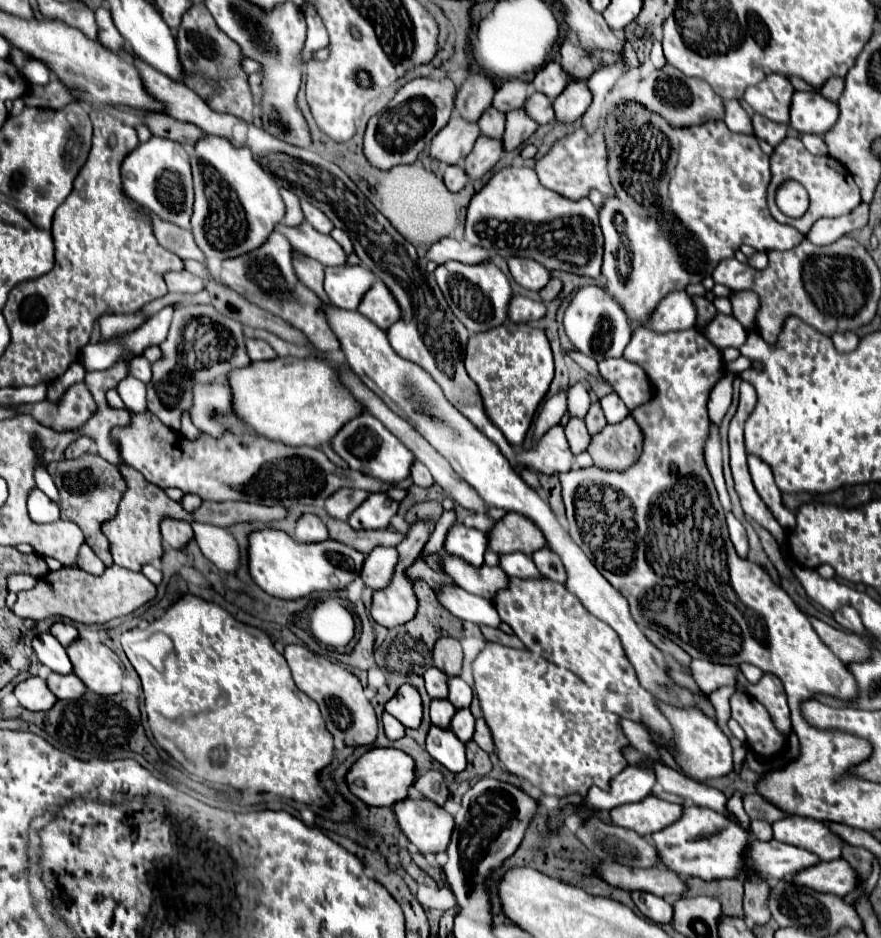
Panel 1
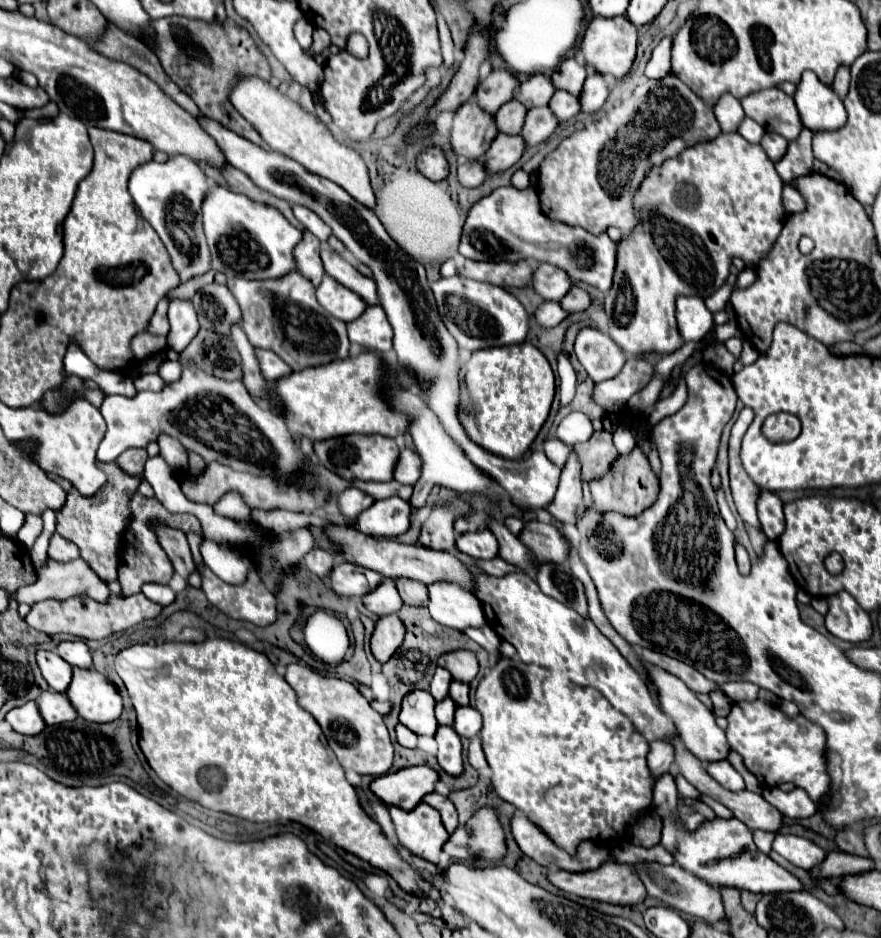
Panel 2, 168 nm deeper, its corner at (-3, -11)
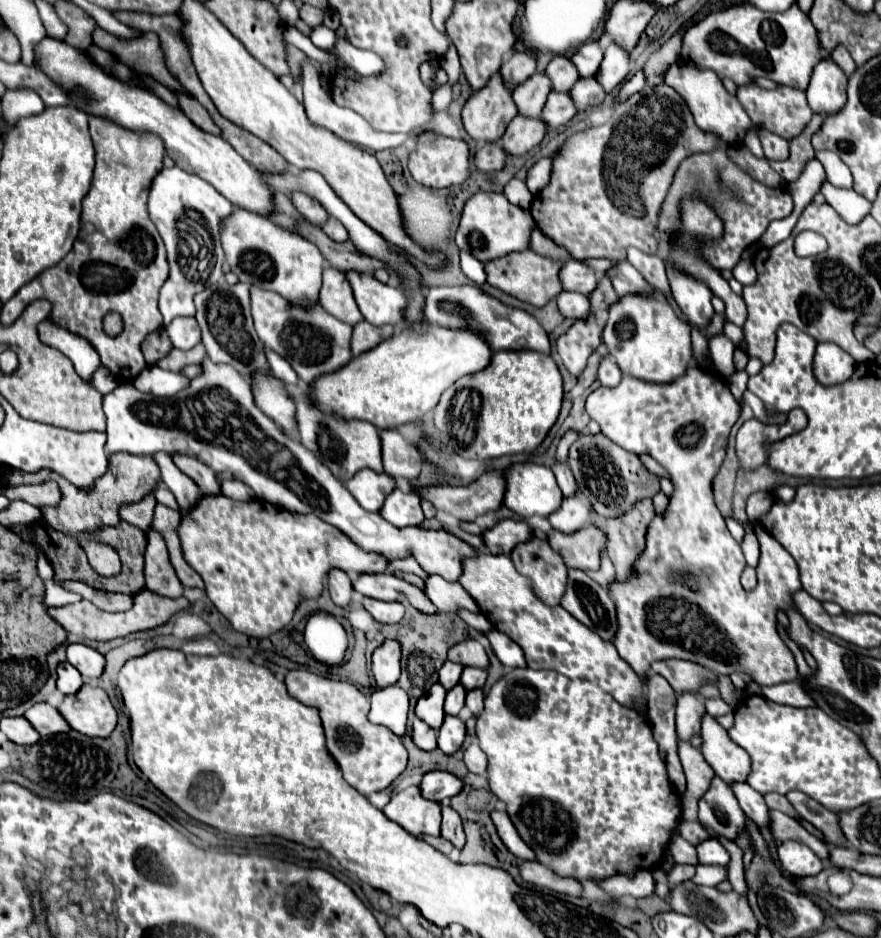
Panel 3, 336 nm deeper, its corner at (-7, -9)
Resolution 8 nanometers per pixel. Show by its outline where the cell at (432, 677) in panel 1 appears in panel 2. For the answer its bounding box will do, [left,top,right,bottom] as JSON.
[430,668,452,702]

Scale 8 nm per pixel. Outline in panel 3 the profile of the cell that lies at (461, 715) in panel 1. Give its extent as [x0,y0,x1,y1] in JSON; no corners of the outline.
[466,688,484,716]

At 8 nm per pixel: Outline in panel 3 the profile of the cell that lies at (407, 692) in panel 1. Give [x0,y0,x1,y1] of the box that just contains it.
[416,682,446,730]

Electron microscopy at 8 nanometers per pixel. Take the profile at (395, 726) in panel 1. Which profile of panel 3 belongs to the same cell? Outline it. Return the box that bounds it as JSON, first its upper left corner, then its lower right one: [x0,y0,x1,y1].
[412,718,436,750]

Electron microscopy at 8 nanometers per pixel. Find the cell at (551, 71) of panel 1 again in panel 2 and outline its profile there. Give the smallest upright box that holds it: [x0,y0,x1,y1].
[550,58,586,96]

